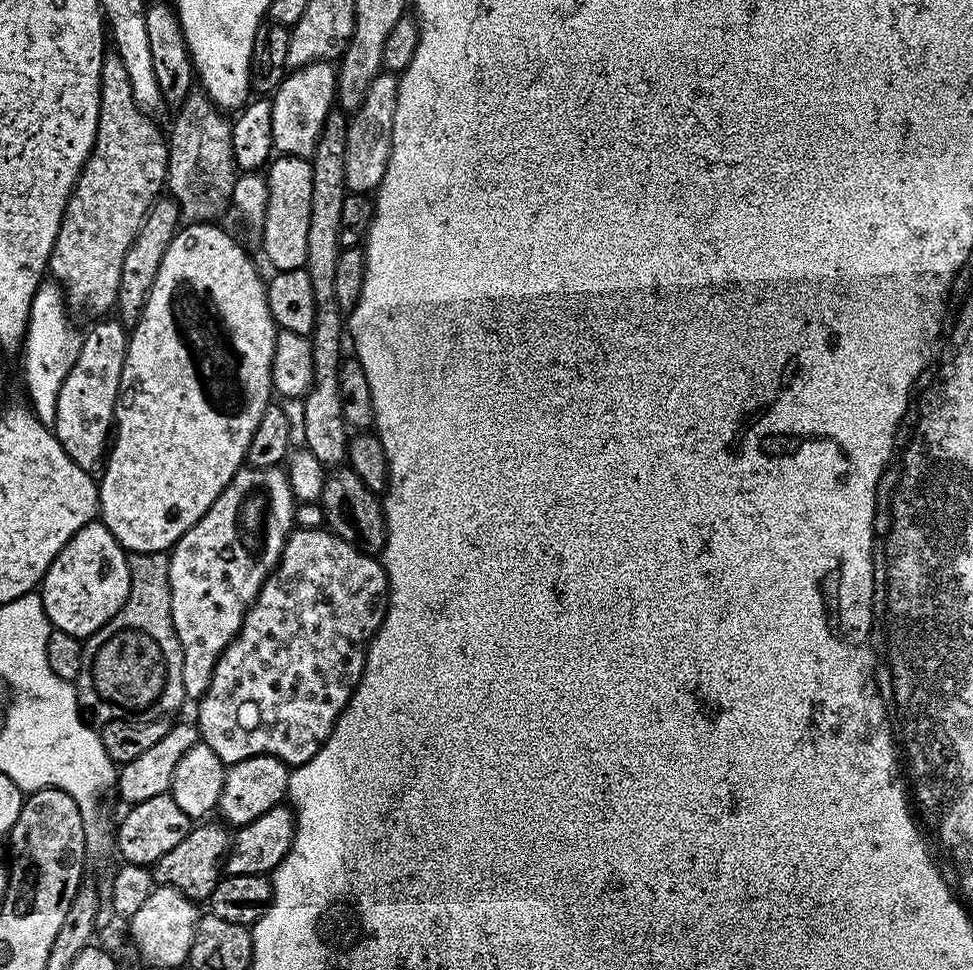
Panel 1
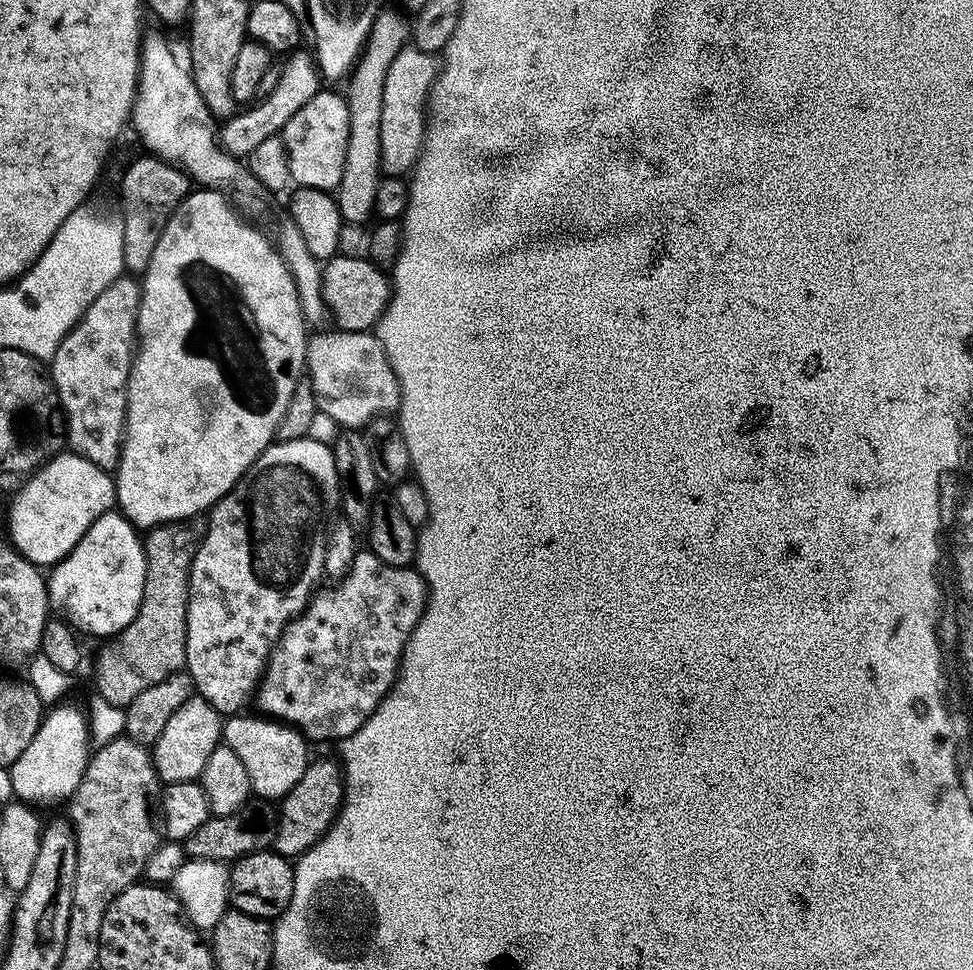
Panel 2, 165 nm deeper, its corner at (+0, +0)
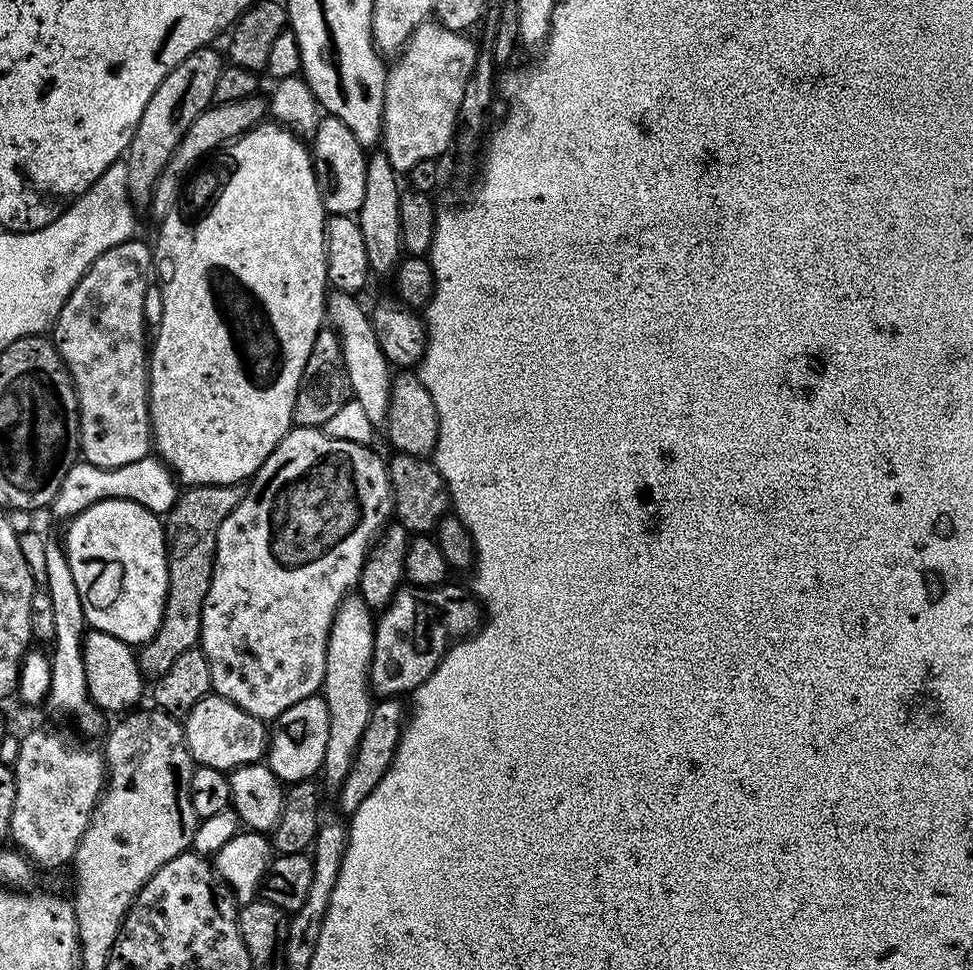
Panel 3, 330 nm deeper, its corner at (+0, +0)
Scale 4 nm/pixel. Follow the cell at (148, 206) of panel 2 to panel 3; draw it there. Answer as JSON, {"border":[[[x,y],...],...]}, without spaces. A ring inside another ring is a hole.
{"border":[[[215,47],[199,48],[190,54],[166,78],[162,78],[162,86],[150,94],[150,102],[146,102],[146,110],[142,110],[142,118],[138,118],[138,126],[134,130],[134,138],[126,153],[128,161],[128,197],[133,205],[151,205],[152,191],[156,188],[162,170],[170,162],[178,142],[190,130],[194,118],[212,107],[215,98],[215,86],[224,72],[226,60],[215,52]]]}

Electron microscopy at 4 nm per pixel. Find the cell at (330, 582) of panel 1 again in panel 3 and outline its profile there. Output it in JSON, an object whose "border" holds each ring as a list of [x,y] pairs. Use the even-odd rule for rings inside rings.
{"border":[[[444,582],[437,587],[402,586],[392,596],[392,601],[379,613],[376,620],[376,637],[372,655],[370,687],[377,697],[400,698],[415,692],[418,686],[434,674],[440,659],[453,644],[473,635],[482,623],[482,605],[467,587]]]}

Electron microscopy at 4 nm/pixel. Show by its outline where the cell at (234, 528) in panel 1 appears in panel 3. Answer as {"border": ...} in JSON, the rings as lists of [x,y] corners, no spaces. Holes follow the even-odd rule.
{"border":[[[293,427],[278,442],[276,449],[266,458],[266,462],[262,462],[262,466],[256,471],[255,476],[251,477],[250,483],[247,485],[242,502],[238,502],[238,506],[234,506],[234,510],[230,510],[230,514],[226,514],[226,522],[222,522],[222,526],[218,530],[218,542],[216,543],[216,557],[214,558],[214,574],[210,578],[210,590],[206,594],[206,602],[202,606],[202,626],[200,627],[200,643],[198,647],[206,654],[206,662],[210,662],[210,678],[212,679],[212,692],[217,696],[226,698],[230,702],[234,702],[234,706],[238,706],[242,710],[246,710],[246,714],[250,714],[254,718],[265,722],[274,722],[286,710],[290,710],[290,706],[294,706],[294,702],[302,702],[302,698],[310,698],[317,695],[323,689],[324,675],[326,674],[326,650],[328,649],[328,631],[332,625],[338,606],[344,601],[345,596],[349,595],[359,585],[360,575],[362,574],[362,566],[368,557],[368,550],[372,547],[377,536],[381,535],[384,523],[394,516],[394,501],[392,498],[392,483],[388,477],[388,466],[385,457],[380,457],[378,453],[371,452],[368,444],[359,444],[358,442],[342,441],[338,438],[330,437],[323,430],[318,428],[301,428]]]}

